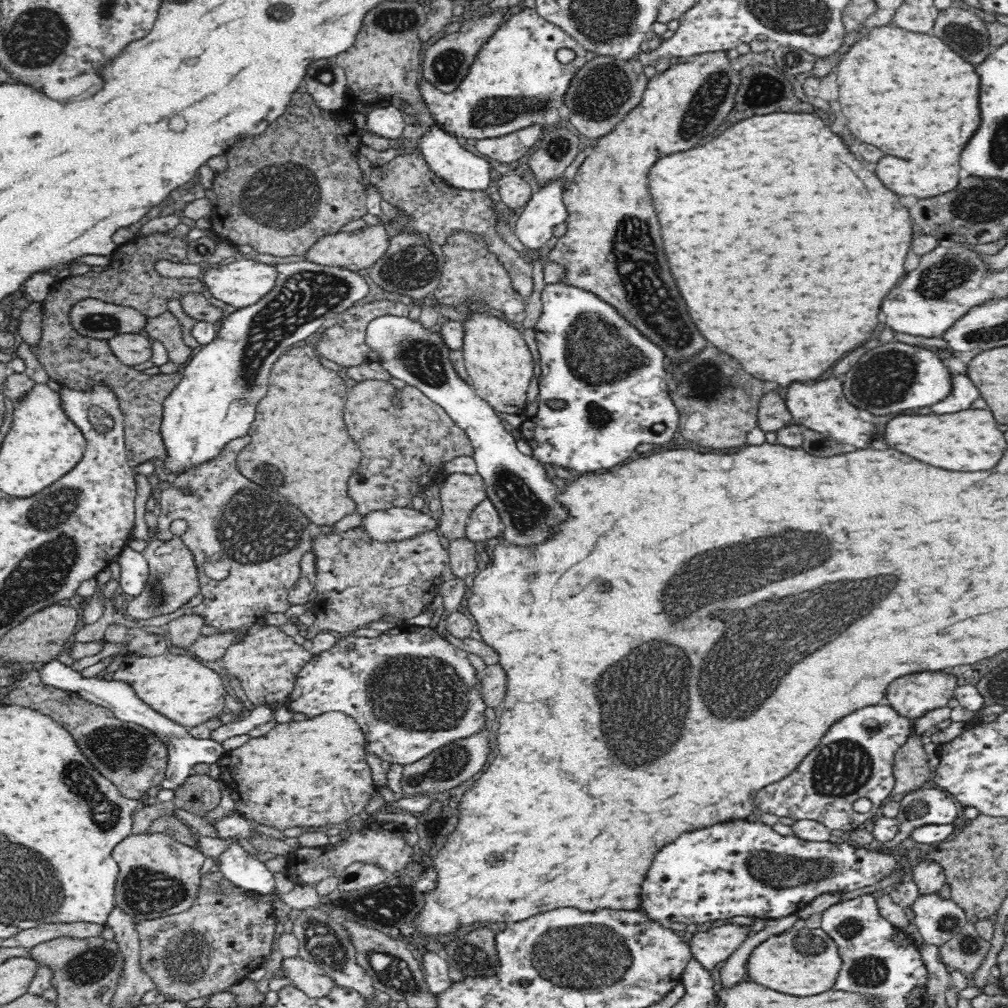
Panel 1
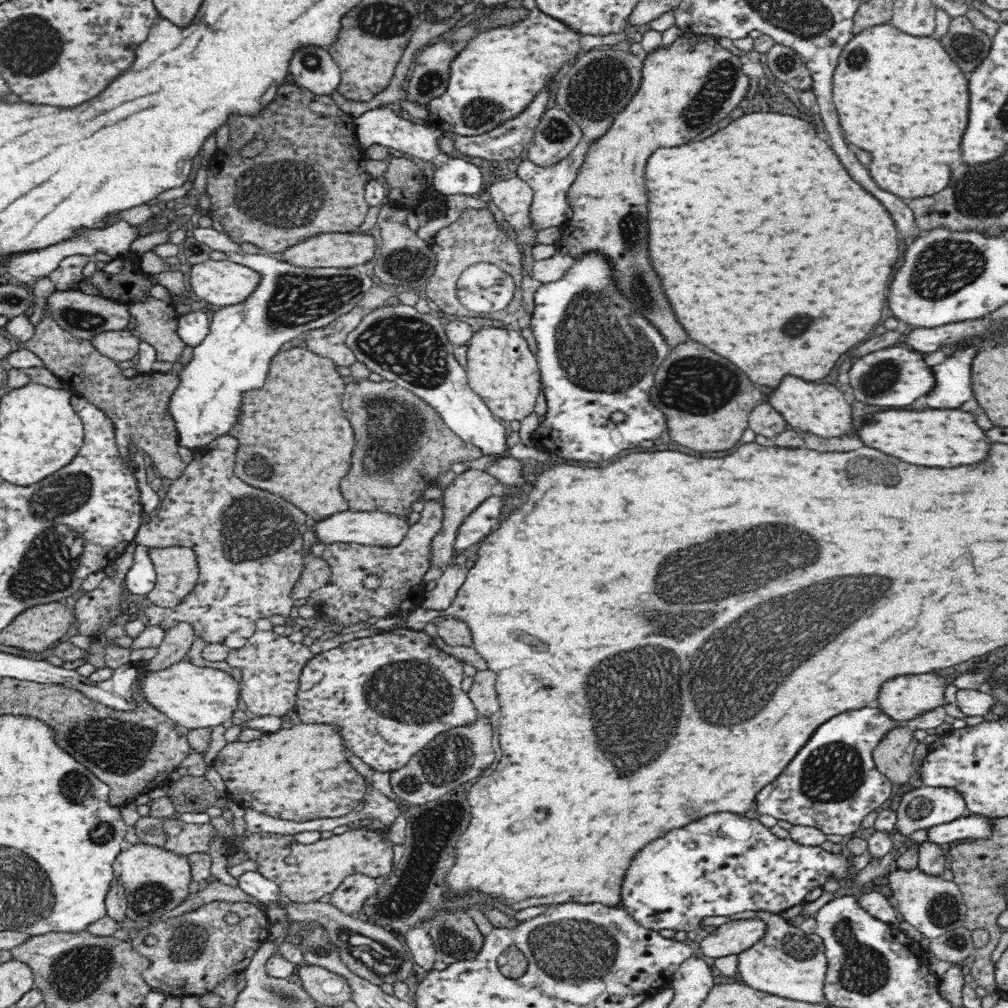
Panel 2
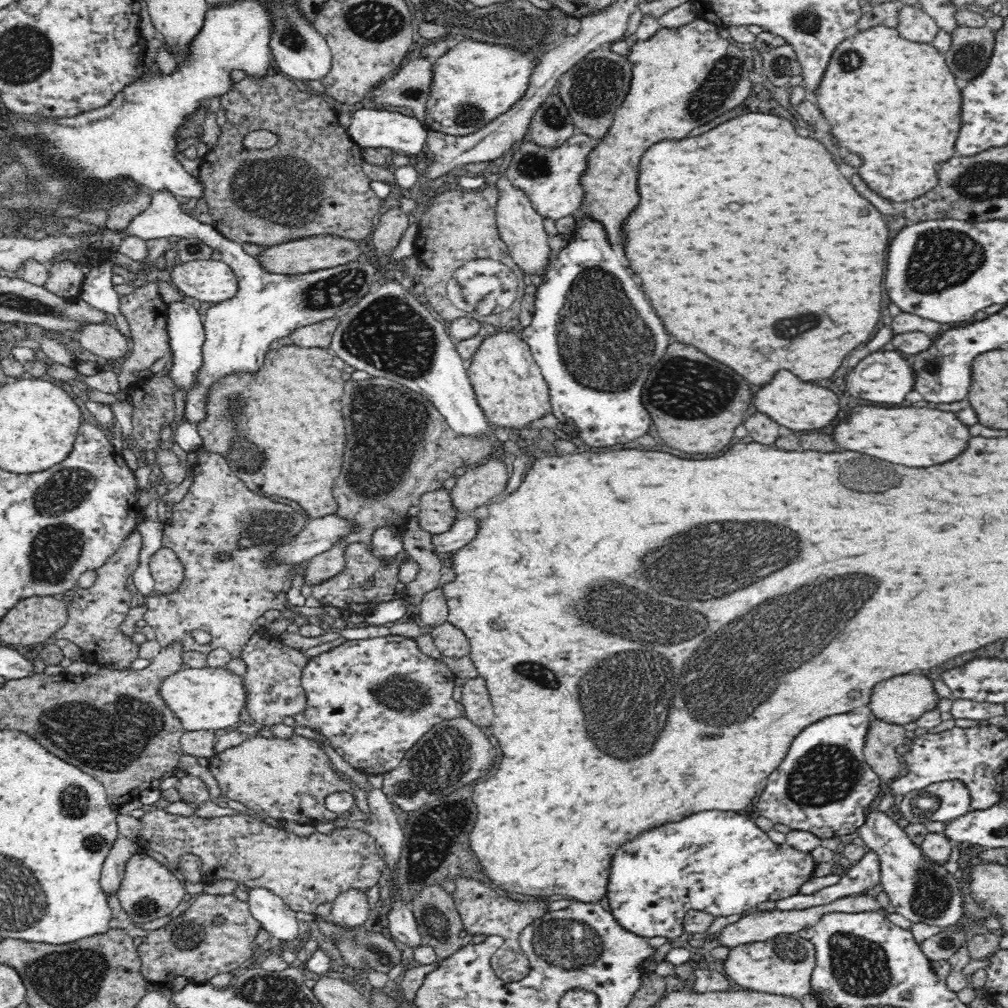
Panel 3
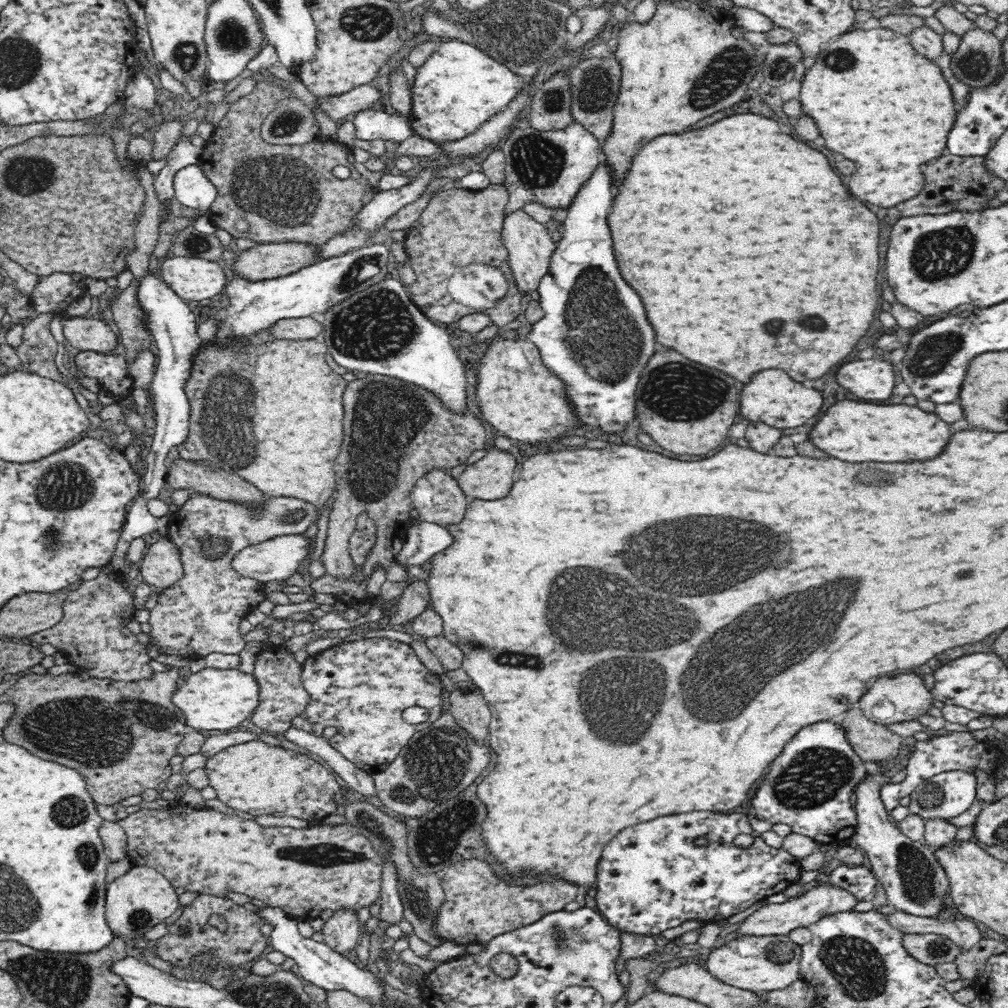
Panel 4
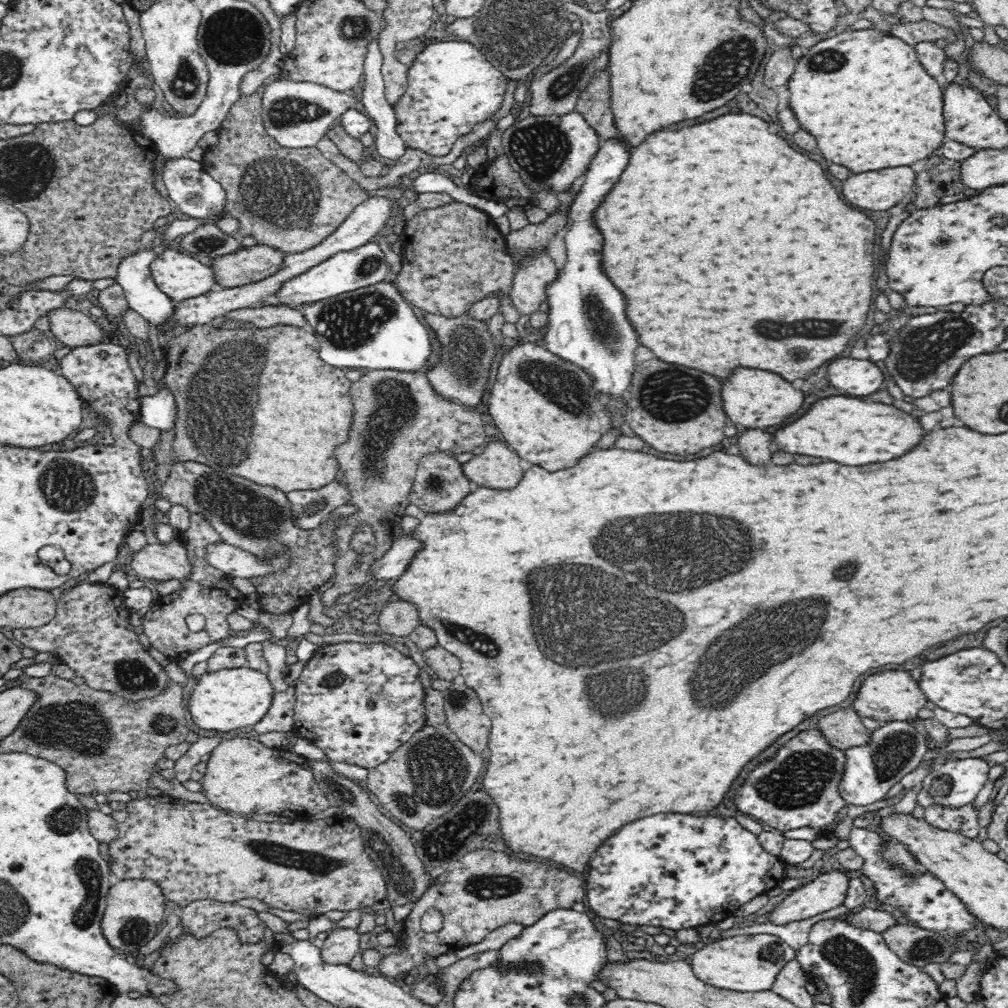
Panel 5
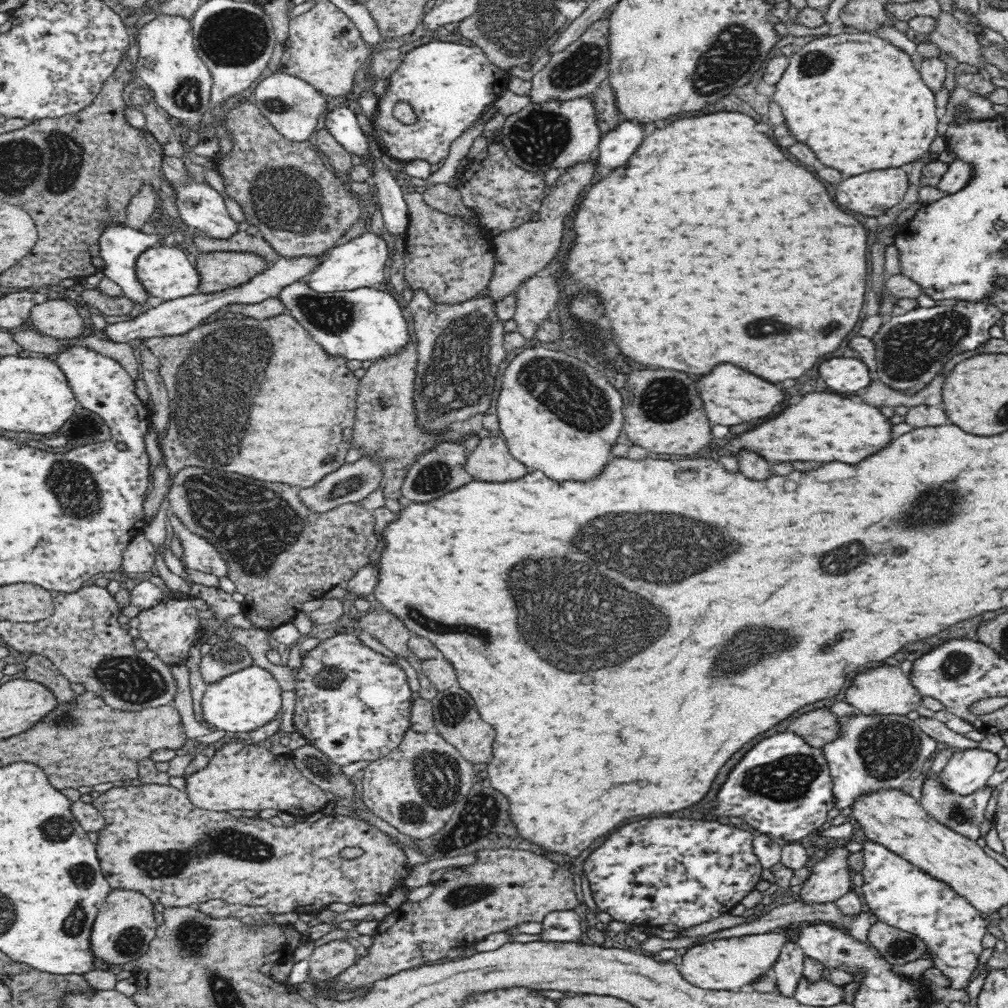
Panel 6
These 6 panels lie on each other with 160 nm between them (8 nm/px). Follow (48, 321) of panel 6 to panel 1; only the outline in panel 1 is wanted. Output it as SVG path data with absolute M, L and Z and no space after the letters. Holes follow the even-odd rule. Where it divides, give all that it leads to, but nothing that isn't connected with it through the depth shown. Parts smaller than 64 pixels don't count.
M144 334L119 335L109 342L114 355L118 356L124 364L138 366L138 364L152 360L153 340Z

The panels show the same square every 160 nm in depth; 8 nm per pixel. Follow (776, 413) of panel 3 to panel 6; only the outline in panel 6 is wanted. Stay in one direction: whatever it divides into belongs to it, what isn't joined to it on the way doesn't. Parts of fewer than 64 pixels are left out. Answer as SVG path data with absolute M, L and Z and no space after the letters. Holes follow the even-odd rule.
M720 364L718 370L700 380L700 388L710 420L728 427L766 420L774 414L774 408L786 400L786 394L776 384L732 364Z

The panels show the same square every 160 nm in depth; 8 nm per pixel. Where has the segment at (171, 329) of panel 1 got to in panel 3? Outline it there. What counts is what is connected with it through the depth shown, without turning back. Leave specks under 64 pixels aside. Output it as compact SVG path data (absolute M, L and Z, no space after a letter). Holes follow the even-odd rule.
M146 281L141 287L136 288L132 294L122 296L119 312L126 319L132 341L132 353L120 364L120 372L118 380L121 389L125 389L129 384L134 384L137 373L148 370L156 360L160 360L162 356L171 355L169 333L166 330L166 321L168 317L168 304L164 302L162 296L158 292L158 288L154 282Z

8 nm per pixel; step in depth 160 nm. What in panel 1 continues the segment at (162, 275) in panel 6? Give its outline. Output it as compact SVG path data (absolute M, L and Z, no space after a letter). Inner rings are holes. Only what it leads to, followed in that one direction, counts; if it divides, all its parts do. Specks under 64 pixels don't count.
M238 258L235 262L210 268L204 273L203 280L206 280L207 291L211 296L237 309L246 309L260 303L262 298L270 295L273 289L277 287L279 277L280 273L274 264Z

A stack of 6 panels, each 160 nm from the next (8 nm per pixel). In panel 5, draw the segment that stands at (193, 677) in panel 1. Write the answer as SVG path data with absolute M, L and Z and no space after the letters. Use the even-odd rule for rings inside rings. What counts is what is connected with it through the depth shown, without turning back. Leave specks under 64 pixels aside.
M249 666L225 668L216 672L206 671L195 680L186 710L198 728L218 732L239 731L247 726L252 727L266 714L273 692L267 674Z

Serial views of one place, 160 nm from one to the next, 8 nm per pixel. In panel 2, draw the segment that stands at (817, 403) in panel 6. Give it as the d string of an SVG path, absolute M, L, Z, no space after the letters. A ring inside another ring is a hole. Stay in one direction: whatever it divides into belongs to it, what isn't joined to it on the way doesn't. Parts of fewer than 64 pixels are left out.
M890 410L872 416L872 424L866 424L860 430L866 446L878 448L886 454L900 456L910 464L922 464L932 468L956 468L970 466L986 460L990 456L992 440L986 436L976 422L972 412L962 410L924 410L924 412L906 412L906 410Z

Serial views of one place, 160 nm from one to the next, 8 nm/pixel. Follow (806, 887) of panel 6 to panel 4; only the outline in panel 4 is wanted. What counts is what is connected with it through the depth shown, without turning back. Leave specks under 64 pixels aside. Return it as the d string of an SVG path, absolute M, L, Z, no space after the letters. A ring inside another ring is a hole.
M828 884L807 887L802 894L786 903L768 903L740 922L732 936L780 936L786 937L798 928L806 928L837 912L848 912L856 908L859 899L844 889L830 887Z

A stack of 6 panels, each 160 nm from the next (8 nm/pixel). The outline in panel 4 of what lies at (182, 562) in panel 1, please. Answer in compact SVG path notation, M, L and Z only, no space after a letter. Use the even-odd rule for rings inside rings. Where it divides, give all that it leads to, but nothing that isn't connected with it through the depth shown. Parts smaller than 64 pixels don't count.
M162 537L151 544L150 550L138 567L146 583L162 590L183 577L183 566L178 548Z

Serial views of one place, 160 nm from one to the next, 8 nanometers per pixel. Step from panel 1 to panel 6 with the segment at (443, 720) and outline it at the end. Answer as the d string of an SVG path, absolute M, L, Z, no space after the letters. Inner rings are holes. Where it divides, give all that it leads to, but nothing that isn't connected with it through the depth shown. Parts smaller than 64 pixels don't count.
M339 632L307 652L295 676L294 691L294 731L300 732L312 747L340 767L361 760L374 763L388 756L400 746L404 735L410 730L413 702L406 672L392 658L364 645L355 633Z

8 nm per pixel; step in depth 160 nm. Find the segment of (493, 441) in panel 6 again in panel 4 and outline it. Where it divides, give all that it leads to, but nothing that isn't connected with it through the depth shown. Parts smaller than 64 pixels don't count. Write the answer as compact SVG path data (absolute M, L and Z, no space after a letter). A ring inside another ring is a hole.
M497 448L488 449L488 453L466 469L456 479L464 496L478 500L498 500L510 492L514 482L514 469L519 459L508 451Z

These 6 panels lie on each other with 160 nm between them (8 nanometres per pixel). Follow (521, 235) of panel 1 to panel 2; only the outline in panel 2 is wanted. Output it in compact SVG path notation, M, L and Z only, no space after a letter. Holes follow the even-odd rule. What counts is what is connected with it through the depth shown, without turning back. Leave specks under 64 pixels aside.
M583 139L578 142L577 147L574 148L568 158L560 160L558 164L548 168L540 168L530 162L529 159L521 161L517 166L516 176L526 181L533 190L533 201L529 206L529 228L534 232L537 233L540 230L546 230L546 228L552 228L552 226L556 225L562 226L564 222L570 220L572 210L566 200L566 193L575 181L578 170L586 158L589 146L590 142Z

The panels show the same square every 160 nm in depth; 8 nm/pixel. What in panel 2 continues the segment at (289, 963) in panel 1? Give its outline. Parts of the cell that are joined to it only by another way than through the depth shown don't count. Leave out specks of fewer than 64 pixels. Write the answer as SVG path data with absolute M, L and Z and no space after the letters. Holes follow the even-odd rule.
M318 966L295 967L299 982L314 1002L320 1005L338 1007L351 1000L351 990L347 980L325 968Z

